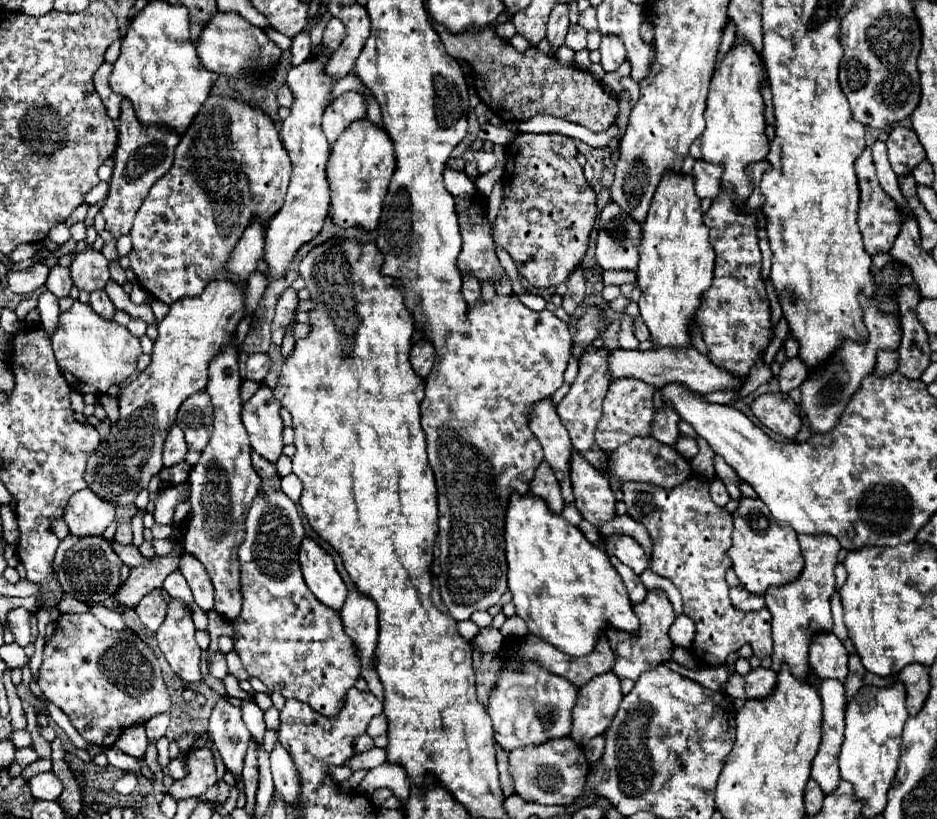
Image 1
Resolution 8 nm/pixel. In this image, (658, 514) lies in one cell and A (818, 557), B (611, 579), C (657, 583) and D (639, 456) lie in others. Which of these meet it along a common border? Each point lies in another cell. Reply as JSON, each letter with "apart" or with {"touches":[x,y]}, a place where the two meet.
{"A":{"touches":[770,629]},"B":"apart","C":{"touches":[671,583]},"D":{"touches":[654,484]}}

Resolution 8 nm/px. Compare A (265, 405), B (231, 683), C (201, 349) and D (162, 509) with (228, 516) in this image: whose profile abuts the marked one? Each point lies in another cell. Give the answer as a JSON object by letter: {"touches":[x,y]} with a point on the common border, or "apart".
{"A":{"touches":[245,428]},"B":"apart","C":{"touches":[213,358]},"D":{"touches":[189,486]}}

